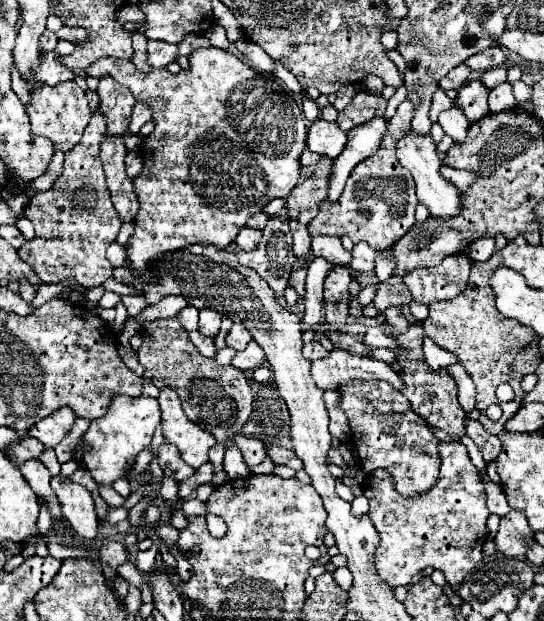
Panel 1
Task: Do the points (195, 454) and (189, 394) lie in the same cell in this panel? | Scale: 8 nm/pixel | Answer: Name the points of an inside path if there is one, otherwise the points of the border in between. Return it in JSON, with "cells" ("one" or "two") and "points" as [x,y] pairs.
{"cells":"two","points":[[166,387],[173,388],[178,393],[184,414],[194,424],[203,428],[206,432],[210,432],[217,443]]}

